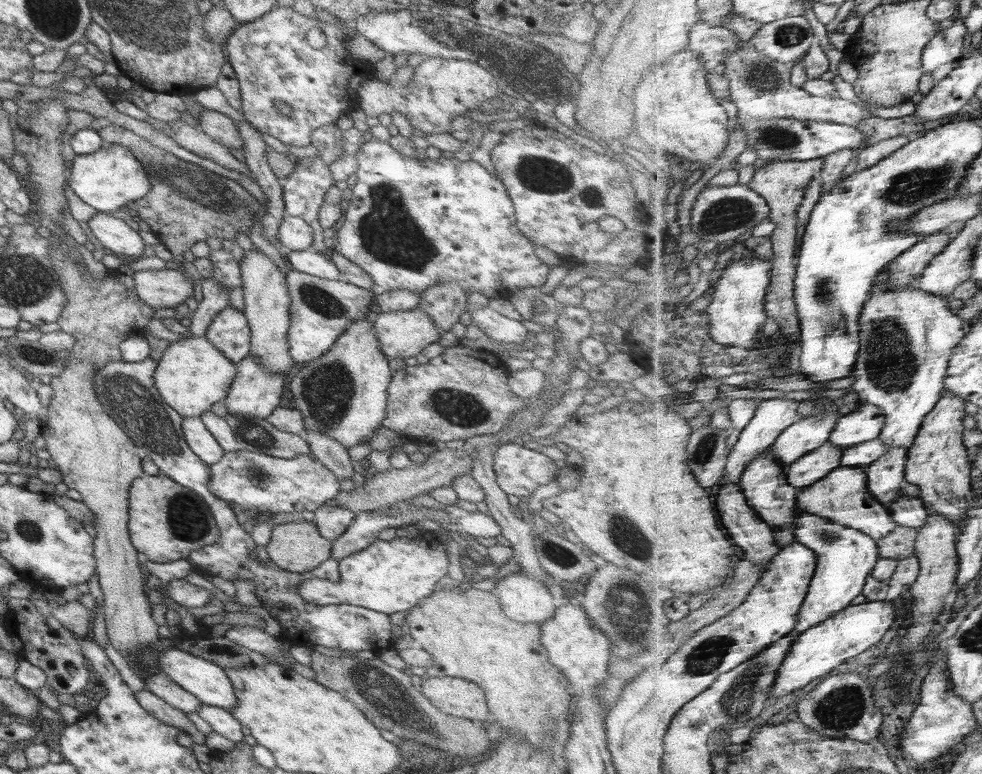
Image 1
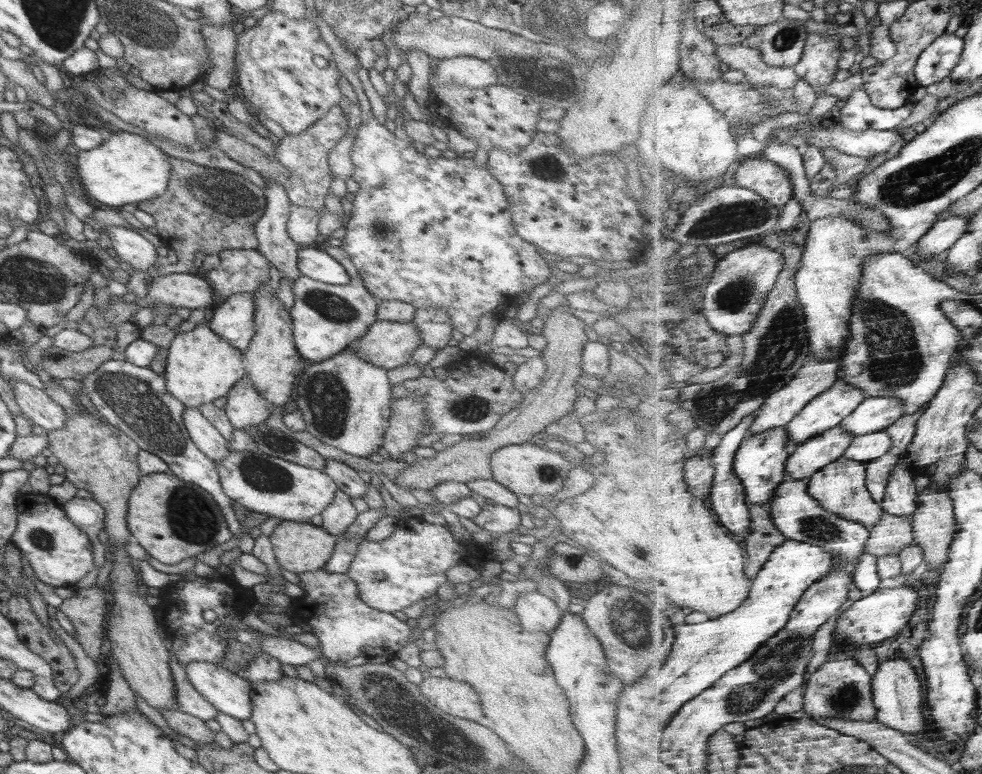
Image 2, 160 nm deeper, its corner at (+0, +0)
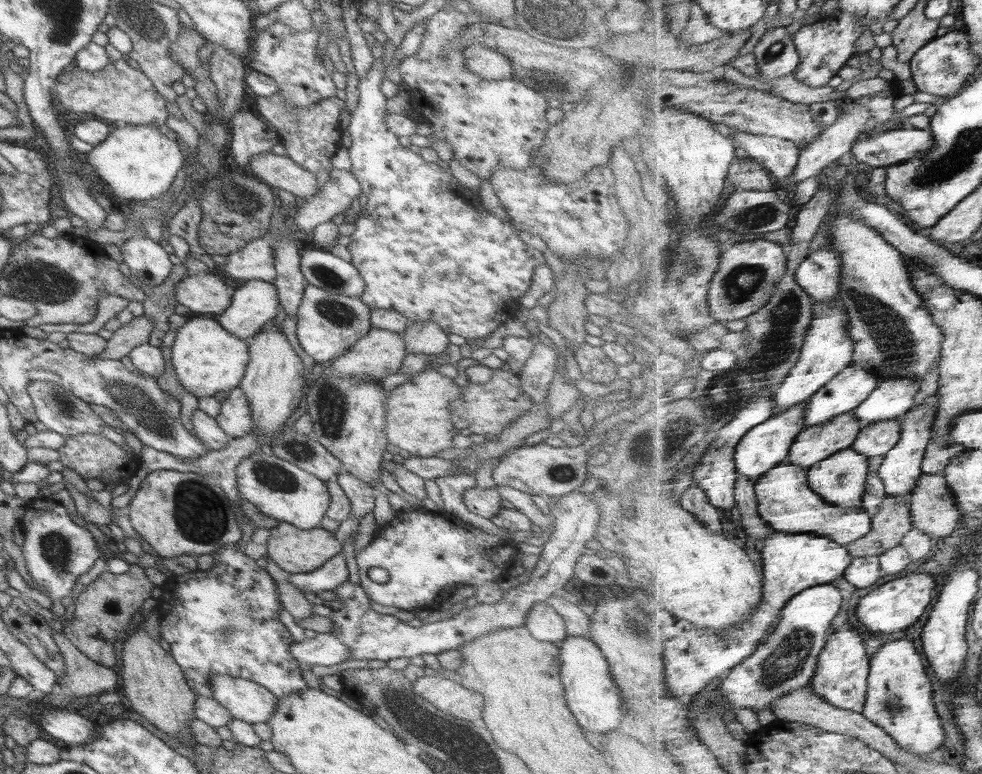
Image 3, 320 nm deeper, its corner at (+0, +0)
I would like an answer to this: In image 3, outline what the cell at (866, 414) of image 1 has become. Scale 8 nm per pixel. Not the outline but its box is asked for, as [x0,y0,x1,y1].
[853,378,921,425]

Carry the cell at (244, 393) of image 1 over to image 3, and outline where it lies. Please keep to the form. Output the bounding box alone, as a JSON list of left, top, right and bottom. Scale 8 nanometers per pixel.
[214,386,252,438]

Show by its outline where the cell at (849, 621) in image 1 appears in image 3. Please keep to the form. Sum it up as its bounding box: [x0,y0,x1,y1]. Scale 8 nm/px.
[854,573,937,632]

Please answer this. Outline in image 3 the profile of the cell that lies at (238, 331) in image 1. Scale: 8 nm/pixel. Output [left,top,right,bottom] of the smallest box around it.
[213,281,277,340]

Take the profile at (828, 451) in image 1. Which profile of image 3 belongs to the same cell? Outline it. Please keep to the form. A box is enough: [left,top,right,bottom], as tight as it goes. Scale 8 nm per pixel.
[787,411,863,468]

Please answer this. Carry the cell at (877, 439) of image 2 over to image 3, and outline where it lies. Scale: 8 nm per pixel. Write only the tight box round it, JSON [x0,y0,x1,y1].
[853,419,902,456]

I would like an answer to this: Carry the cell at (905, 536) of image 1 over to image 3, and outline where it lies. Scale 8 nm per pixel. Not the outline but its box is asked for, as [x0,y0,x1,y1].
[847,495,914,559]

